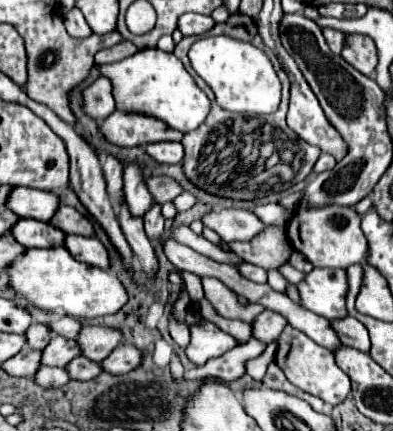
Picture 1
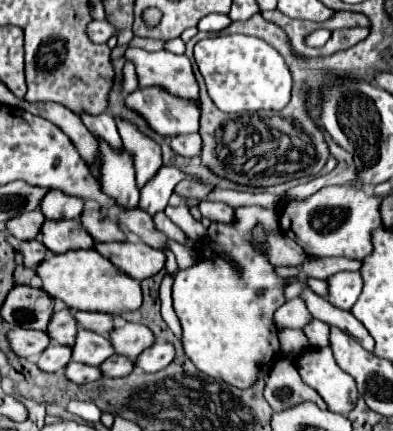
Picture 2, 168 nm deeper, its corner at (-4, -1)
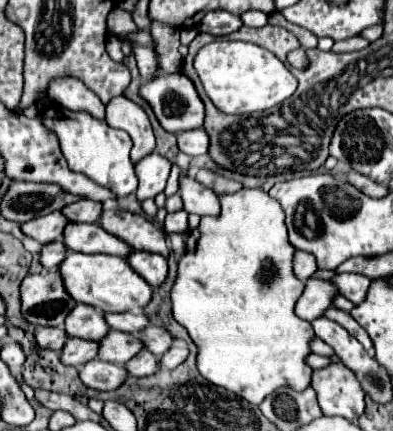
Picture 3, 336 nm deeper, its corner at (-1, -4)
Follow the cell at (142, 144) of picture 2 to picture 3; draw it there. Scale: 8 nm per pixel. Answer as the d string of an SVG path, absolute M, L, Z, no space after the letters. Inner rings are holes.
M117 95L107 103L107 123L115 129L123 129L129 133L133 147L131 159L137 163L145 155L155 149L155 135L151 129L151 121L141 105L127 99L125 95Z

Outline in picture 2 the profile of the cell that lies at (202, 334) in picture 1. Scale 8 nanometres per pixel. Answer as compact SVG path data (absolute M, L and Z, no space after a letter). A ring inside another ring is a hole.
M242 206L236 208L234 226L212 224L204 240L206 250L200 252L192 268L178 270L172 286L174 310L182 324L186 356L200 372L236 388L252 386L260 370L280 360L278 328L274 326L272 314L284 302L284 280L274 276L274 268L268 264L264 252L250 244L250 230L256 224L276 228L278 214L260 206ZM226 254L242 266L242 274L236 274L224 260ZM258 290L264 290L264 294L258 296Z

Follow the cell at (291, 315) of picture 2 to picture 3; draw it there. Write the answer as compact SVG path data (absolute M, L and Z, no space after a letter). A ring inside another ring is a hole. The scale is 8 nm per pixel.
M311 277L305 285L303 295L299 297L299 301L295 305L295 313L305 321L313 321L313 319L321 317L329 307L333 307L333 299L337 295L339 295L339 291L333 281Z

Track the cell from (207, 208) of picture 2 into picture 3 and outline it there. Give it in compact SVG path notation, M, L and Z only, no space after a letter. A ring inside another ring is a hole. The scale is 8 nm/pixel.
M179 175L179 195L183 199L183 209L187 213L197 215L217 215L219 213L219 199L217 195L197 183L191 175Z

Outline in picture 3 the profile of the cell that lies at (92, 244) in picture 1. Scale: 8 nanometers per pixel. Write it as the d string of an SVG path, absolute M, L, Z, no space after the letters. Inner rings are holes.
M135 251L129 259L129 265L147 279L151 287L159 287L167 275L169 275L169 265L163 255L149 253L149 251Z

